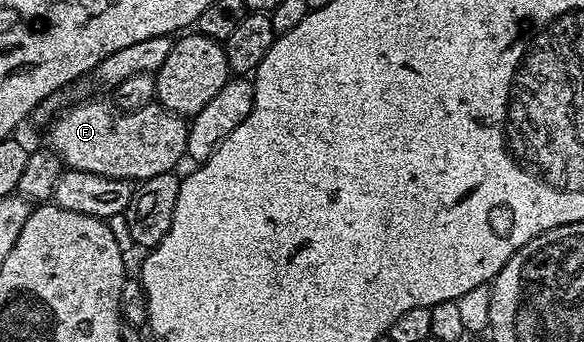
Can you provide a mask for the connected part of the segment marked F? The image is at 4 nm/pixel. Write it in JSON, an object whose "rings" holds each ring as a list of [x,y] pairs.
{"rings":[[[91,99],[72,107],[70,104],[55,116],[49,127],[49,147],[58,155],[64,168],[101,173],[114,179],[142,181],[166,171],[174,172],[175,166],[184,162],[188,128],[184,116],[175,115],[155,101],[134,109],[120,109],[107,103]]]}

